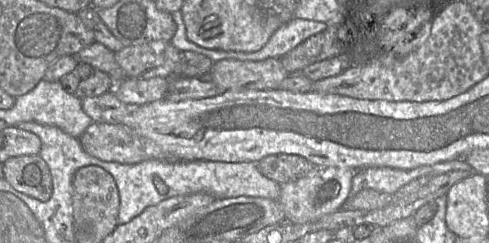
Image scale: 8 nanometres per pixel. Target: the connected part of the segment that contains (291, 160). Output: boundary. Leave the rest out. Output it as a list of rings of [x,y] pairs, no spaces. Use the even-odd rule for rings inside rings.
[[[285,153],[268,155],[256,164],[262,174],[278,184],[296,181],[322,168],[300,155]]]

